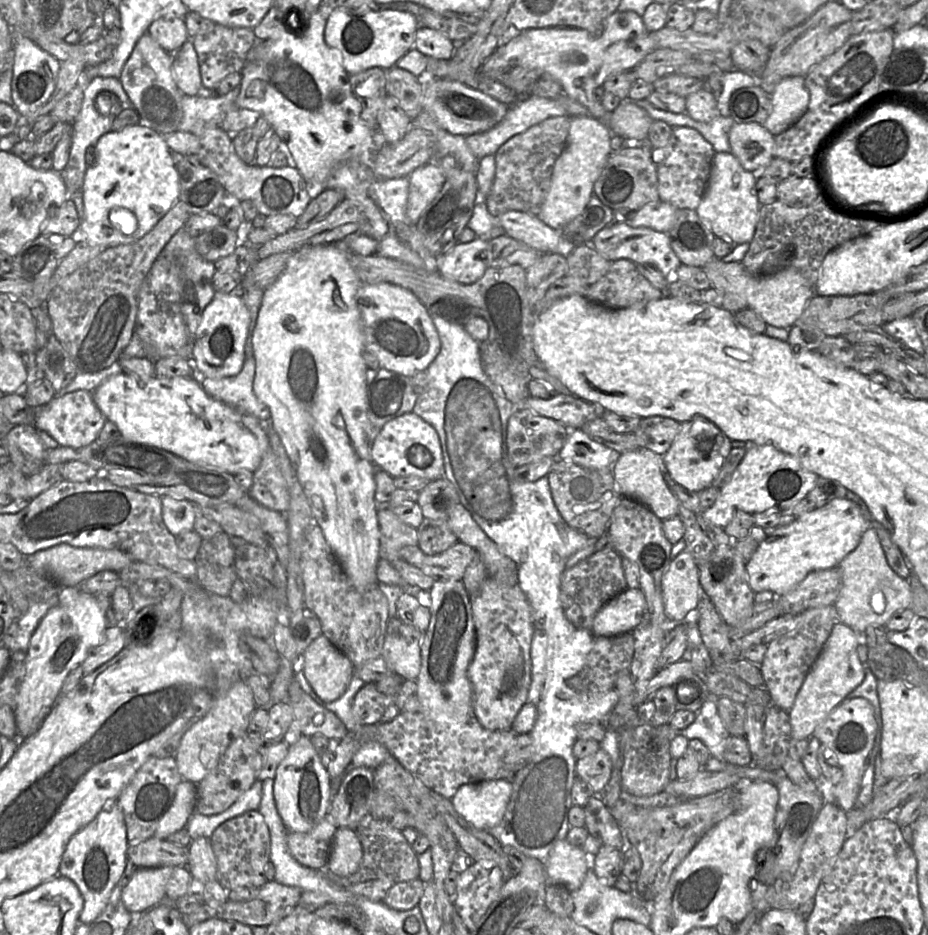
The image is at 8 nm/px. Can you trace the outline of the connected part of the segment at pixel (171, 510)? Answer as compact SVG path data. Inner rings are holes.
M171 496L160 497L162 518L168 531L173 536L193 531L195 519L198 515L196 505L186 499L177 499Z

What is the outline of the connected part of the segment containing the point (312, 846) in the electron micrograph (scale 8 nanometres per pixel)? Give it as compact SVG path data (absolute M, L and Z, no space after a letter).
M327 814L309 832L288 832L286 840L291 855L304 866L325 869L336 828Z

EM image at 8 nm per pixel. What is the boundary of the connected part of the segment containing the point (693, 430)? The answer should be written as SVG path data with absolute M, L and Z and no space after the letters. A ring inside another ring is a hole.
M695 417L690 421L681 423L679 433L669 450L663 455L663 461L676 483L690 491L700 493L711 486L732 447L729 437L713 422L704 417ZM703 438L713 440L713 447L707 454L702 453L697 448L698 442Z

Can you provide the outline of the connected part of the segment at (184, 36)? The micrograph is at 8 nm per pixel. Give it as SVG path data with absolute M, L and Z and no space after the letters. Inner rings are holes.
M175 15L156 18L148 29L149 35L165 51L174 54L190 39L185 21Z

